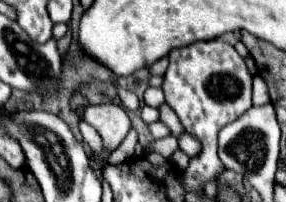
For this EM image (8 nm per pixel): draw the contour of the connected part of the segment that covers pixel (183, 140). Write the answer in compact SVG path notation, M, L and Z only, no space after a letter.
M187 132L179 138L179 148L181 148L187 156L195 156L195 152L201 150L201 146L197 144L197 140L193 140L191 136L187 136Z

